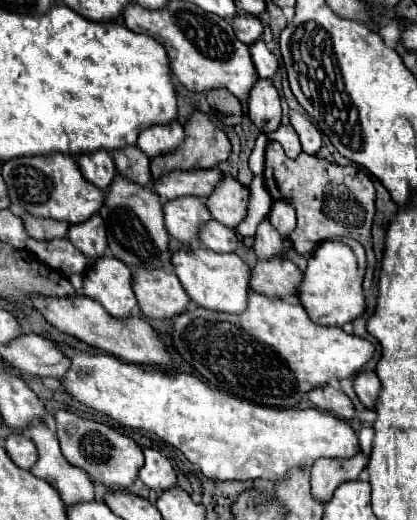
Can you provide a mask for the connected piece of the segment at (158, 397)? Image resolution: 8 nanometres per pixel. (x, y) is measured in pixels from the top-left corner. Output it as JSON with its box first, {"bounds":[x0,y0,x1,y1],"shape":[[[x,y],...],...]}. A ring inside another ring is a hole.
{"bounds":[60,346,360,480],"shape":[[[68,346],[60,350],[72,360],[72,368],[60,380],[62,388],[82,404],[100,410],[122,426],[142,428],[154,432],[164,442],[182,450],[182,454],[196,466],[206,478],[212,480],[252,480],[252,478],[282,478],[290,470],[302,468],[310,472],[318,458],[352,458],[360,452],[360,440],[348,422],[322,412],[322,410],[276,410],[268,406],[256,406],[232,394],[206,386],[200,378],[180,372],[148,372],[142,366],[126,364],[108,354],[88,354]]]}

